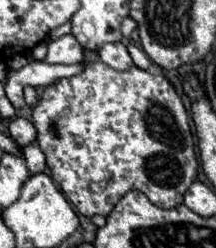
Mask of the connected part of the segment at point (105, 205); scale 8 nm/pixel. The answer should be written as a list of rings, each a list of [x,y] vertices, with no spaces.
[[[95,61],[95,63],[87,63],[85,69],[79,73],[79,75],[73,75],[73,77],[67,77],[67,79],[59,79],[55,81],[53,85],[49,85],[37,107],[33,109],[33,115],[31,115],[31,123],[35,125],[37,129],[37,145],[39,149],[45,153],[45,159],[47,159],[47,169],[49,169],[49,175],[53,177],[53,181],[59,185],[59,189],[67,195],[67,199],[75,205],[75,209],[85,215],[87,219],[91,219],[93,215],[103,215],[107,217],[115,203],[125,195],[125,189],[139,189],[141,193],[147,195],[147,199],[161,207],[161,209],[171,209],[171,207],[177,207],[183,203],[183,195],[185,191],[189,189],[189,185],[195,181],[197,177],[197,157],[195,157],[195,143],[193,143],[193,135],[191,135],[191,127],[189,127],[189,121],[187,121],[187,113],[185,113],[185,107],[183,107],[183,101],[181,97],[177,95],[177,91],[173,89],[173,85],[163,77],[163,75],[151,75],[149,71],[143,71],[139,67],[129,67],[127,71],[115,71],[111,67],[107,67],[105,63],[101,61]]]

